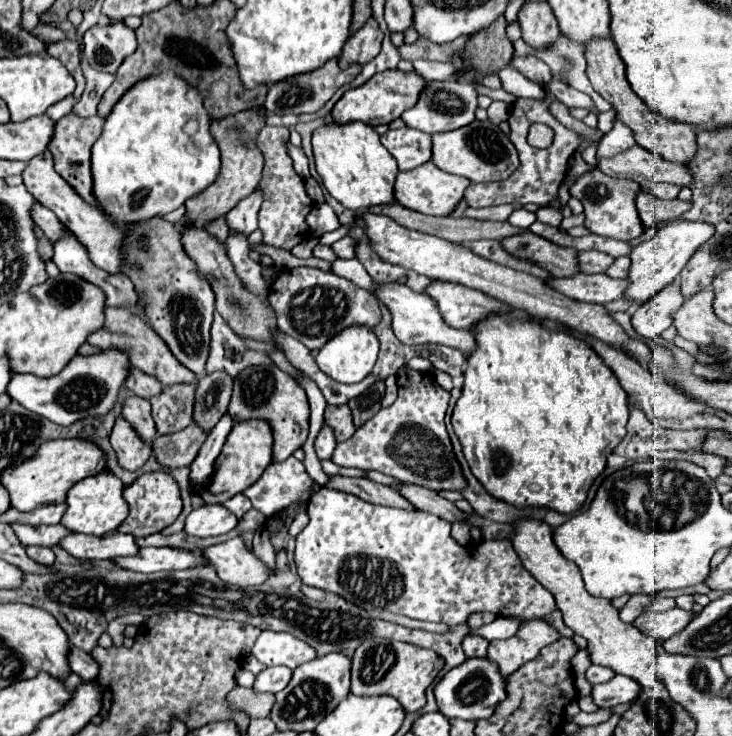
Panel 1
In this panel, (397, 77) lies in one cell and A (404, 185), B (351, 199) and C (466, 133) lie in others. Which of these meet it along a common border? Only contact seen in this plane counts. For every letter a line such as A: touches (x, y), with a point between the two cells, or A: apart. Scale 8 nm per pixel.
A: apart
B: touches (351, 122)
C: apart

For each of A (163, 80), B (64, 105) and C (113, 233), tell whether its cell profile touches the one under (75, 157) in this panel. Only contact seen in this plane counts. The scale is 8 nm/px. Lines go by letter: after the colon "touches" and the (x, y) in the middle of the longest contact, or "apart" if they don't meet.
A: touches (90, 163)
B: touches (63, 116)
C: touches (68, 181)

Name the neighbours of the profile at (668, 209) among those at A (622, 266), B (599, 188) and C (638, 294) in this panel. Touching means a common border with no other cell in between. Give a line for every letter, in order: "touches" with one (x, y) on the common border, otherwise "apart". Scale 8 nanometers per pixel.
A: apart
B: touches (637, 210)
C: touches (670, 220)

